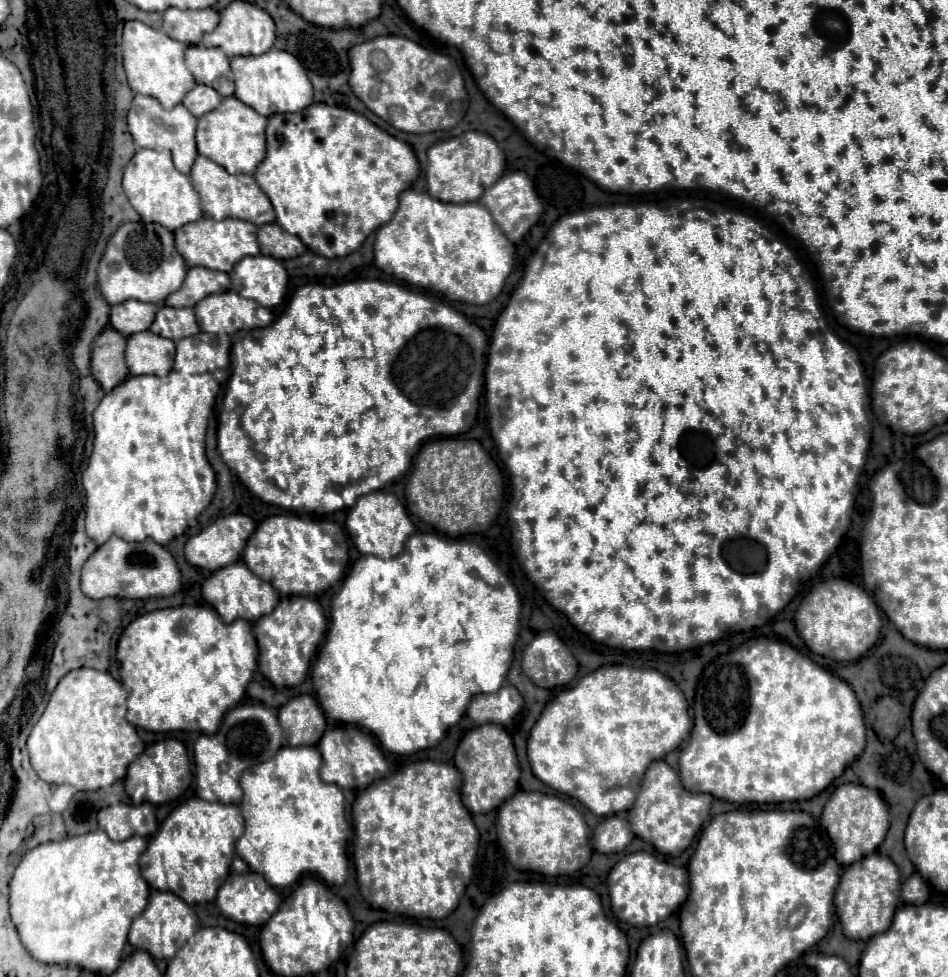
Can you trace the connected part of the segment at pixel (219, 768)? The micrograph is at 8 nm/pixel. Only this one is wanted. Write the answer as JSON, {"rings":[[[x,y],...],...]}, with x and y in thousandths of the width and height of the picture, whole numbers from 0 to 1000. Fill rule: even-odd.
{"rings":[[[256,721],[246,725],[244,729],[239,729],[233,745],[227,751],[212,751],[204,764],[208,815],[220,821],[252,823],[252,819],[256,817],[256,809],[252,807],[254,790],[263,784],[284,778],[296,764],[299,747],[292,739],[292,727],[277,721]]]}

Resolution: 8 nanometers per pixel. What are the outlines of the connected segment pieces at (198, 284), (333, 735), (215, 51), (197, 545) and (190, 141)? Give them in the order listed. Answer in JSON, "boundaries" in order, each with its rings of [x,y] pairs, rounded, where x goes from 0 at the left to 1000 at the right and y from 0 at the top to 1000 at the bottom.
{"boundaries":[[[[199,274],[197,285],[193,293],[182,299],[174,311],[182,315],[193,315],[199,313],[204,315],[214,303],[220,303],[223,299],[239,299],[244,293],[244,287],[237,278],[220,276],[220,274]]],[[[358,743],[349,745],[341,751],[341,757],[334,762],[339,774],[341,774],[341,784],[339,784],[339,796],[343,800],[355,802],[360,807],[370,807],[370,809],[383,809],[391,800],[404,796],[410,790],[410,780],[406,778],[404,770],[400,768],[398,759],[391,755],[389,749],[377,745],[377,743]]],[[[197,47],[195,63],[208,86],[218,86],[237,100],[248,94],[242,59],[231,49]]],[[[244,526],[244,528],[235,528],[229,530],[227,534],[223,534],[218,540],[214,540],[208,549],[199,551],[195,557],[195,571],[210,581],[218,581],[218,583],[231,583],[239,577],[252,575],[256,561],[265,549],[265,545],[269,542],[269,534],[258,528],[258,526]]],[[[145,96],[140,100],[138,111],[136,111],[134,127],[136,127],[136,135],[138,135],[145,149],[161,151],[161,154],[170,154],[170,151],[180,154],[185,172],[189,176],[193,176],[193,178],[199,178],[199,174],[201,174],[201,170],[204,170],[204,166],[208,162],[208,149],[206,149],[208,121],[193,106],[187,106],[182,113],[174,113],[168,106],[168,102],[164,102],[161,98]]]]}

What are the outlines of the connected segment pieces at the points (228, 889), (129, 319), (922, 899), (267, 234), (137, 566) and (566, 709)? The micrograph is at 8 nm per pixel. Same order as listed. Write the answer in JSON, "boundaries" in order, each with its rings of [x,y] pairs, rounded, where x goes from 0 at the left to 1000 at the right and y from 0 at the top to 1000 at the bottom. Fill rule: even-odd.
{"boundaries":[[[[246,893],[229,913],[231,933],[250,946],[277,948],[294,925],[296,917],[292,911],[286,909],[271,893]]],[[[134,307],[134,309],[117,315],[117,334],[132,344],[157,338],[166,317],[168,317],[168,313],[164,313],[164,311]]],[[[967,893],[953,903],[953,909],[950,909],[950,921],[953,923],[976,925],[980,921],[980,917],[982,917],[982,909]]],[[[280,229],[271,237],[271,246],[275,252],[275,260],[288,262],[292,266],[305,266],[313,264],[322,258],[320,248],[313,242],[307,242],[301,237],[294,229]]],[[[119,549],[113,557],[102,561],[102,565],[92,573],[85,585],[85,606],[96,614],[176,612],[187,608],[189,604],[191,604],[191,585],[187,581],[185,571],[176,565],[176,561],[164,557],[161,553],[132,555]]],[[[647,680],[617,692],[607,704],[594,706],[575,723],[558,751],[556,772],[562,792],[573,802],[615,821],[629,835],[642,835],[667,826],[672,816],[670,807],[678,799],[682,784],[725,757],[729,741],[723,712],[704,692],[693,686]]]]}

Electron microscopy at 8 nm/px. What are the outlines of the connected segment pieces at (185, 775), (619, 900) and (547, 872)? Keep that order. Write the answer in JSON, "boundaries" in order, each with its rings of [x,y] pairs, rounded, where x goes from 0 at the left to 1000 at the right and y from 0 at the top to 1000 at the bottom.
{"boundaries":[[[[172,757],[164,759],[153,766],[153,770],[136,784],[134,796],[132,796],[132,811],[140,819],[140,823],[174,823],[191,815],[191,811],[201,802],[201,790],[199,790],[199,776],[187,757]]],[[[661,874],[647,886],[640,899],[647,936],[666,948],[691,948],[717,932],[727,915],[727,895],[723,888],[695,880],[691,874]]],[[[547,809],[526,827],[524,858],[535,880],[545,890],[558,890],[573,897],[604,895],[613,890],[626,874],[615,833],[600,821],[571,811]]]]}

